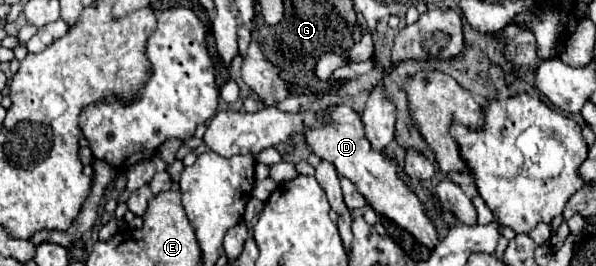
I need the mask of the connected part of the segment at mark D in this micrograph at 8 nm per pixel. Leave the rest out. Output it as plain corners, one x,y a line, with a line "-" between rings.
343,104
331,108
331,124
325,124
321,128
305,128
305,140
311,152
315,152
323,160
329,160
337,168
339,176
345,176
355,184
355,188
365,196
367,204
377,214
383,214
403,230
411,232
429,250
437,246
441,236
433,220
427,216
423,202
407,186
407,182
401,180
397,172
397,162
389,158
385,152
373,150
371,142
365,136
365,126
353,108

